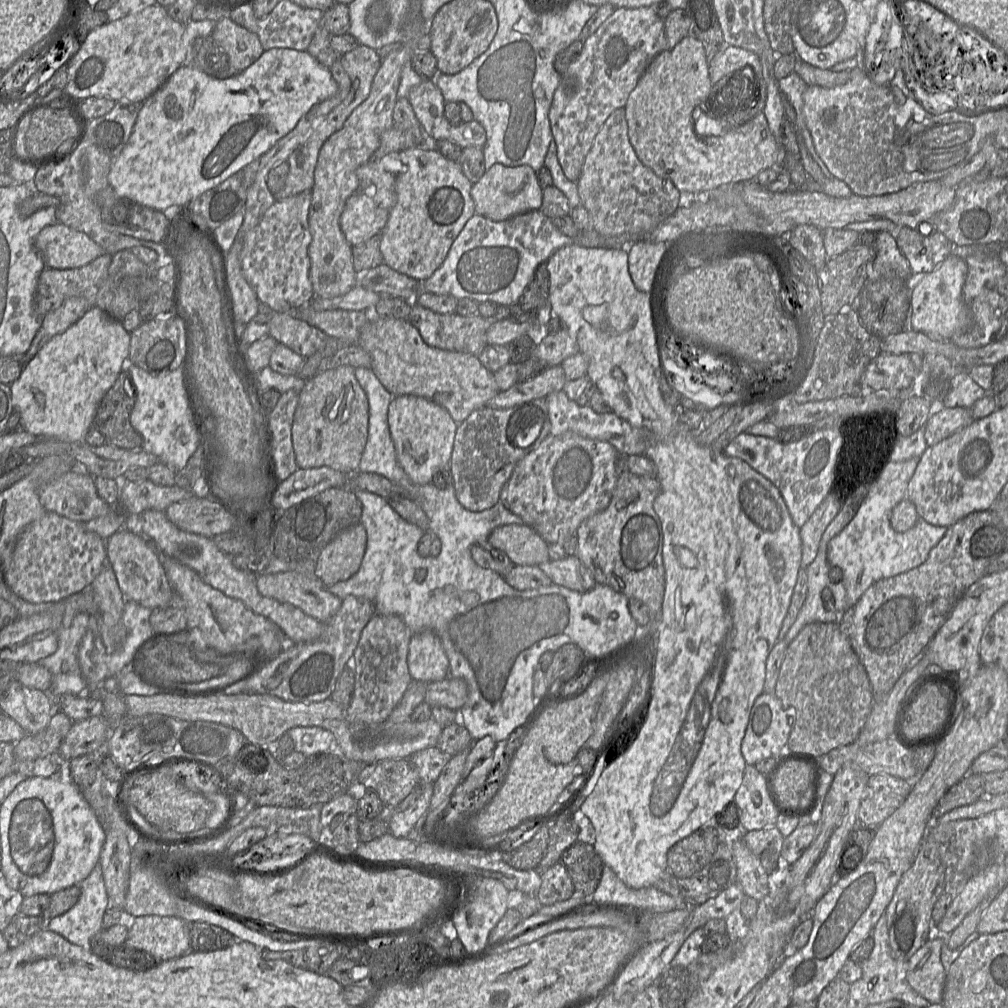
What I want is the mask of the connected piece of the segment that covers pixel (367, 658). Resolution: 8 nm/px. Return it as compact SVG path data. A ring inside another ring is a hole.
M375 614L363 629L351 660L355 674L354 692L346 718L352 723L379 724L387 720L413 679L407 657L413 633L396 615Z

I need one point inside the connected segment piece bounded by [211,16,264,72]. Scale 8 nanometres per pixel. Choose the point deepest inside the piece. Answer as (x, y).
(243, 47)

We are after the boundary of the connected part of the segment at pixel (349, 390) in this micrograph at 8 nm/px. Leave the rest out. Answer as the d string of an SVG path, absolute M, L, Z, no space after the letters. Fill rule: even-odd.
M338 366L306 380L292 426L293 450L299 468L329 467L352 474L358 471L369 428L368 397L355 377L355 367Z

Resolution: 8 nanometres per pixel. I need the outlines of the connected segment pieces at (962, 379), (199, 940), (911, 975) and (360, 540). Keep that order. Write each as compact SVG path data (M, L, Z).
M959 370L950 380L950 390L940 403L944 407L964 407L970 409L974 403L988 392L981 388L967 372Z
M208 922L190 924L191 950L197 952L226 948L235 942L235 937L226 929Z
M944 936L927 941L907 961L906 980L914 991L931 1004L942 1004L946 971L941 963Z
M362 523L337 534L322 550L315 574L324 585L347 580L360 568L367 546L367 533Z

